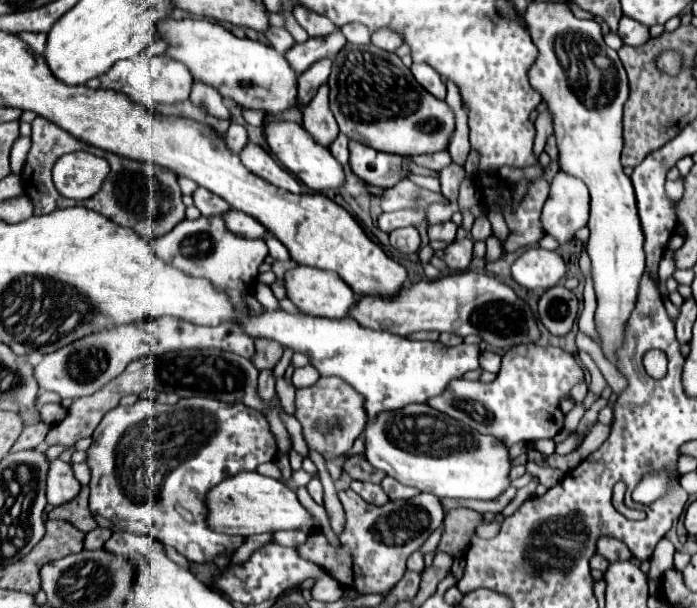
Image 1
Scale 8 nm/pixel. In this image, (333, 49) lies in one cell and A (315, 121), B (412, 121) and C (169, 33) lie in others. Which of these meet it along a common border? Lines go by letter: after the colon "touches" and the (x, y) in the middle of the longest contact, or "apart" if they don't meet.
A: apart
B: touches (340, 50)
C: touches (291, 65)

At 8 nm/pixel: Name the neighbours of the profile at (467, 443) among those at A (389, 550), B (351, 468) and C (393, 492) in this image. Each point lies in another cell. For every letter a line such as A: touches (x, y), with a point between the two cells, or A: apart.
A: touches (431, 493)
B: touches (372, 466)
C: touches (403, 484)

